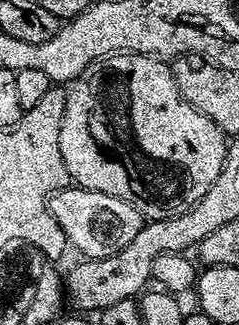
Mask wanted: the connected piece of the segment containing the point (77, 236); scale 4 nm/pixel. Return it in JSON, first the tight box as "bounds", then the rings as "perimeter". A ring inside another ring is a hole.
{"bounds":[49,184,146,259],"perimeter":[[[76,184],[66,185],[56,190],[49,200],[49,211],[55,216],[55,224],[63,228],[66,243],[73,246],[86,259],[115,256],[115,252],[123,252],[135,236],[145,227],[146,218],[127,200],[119,200],[119,196],[107,196],[107,192],[95,192]]]}

